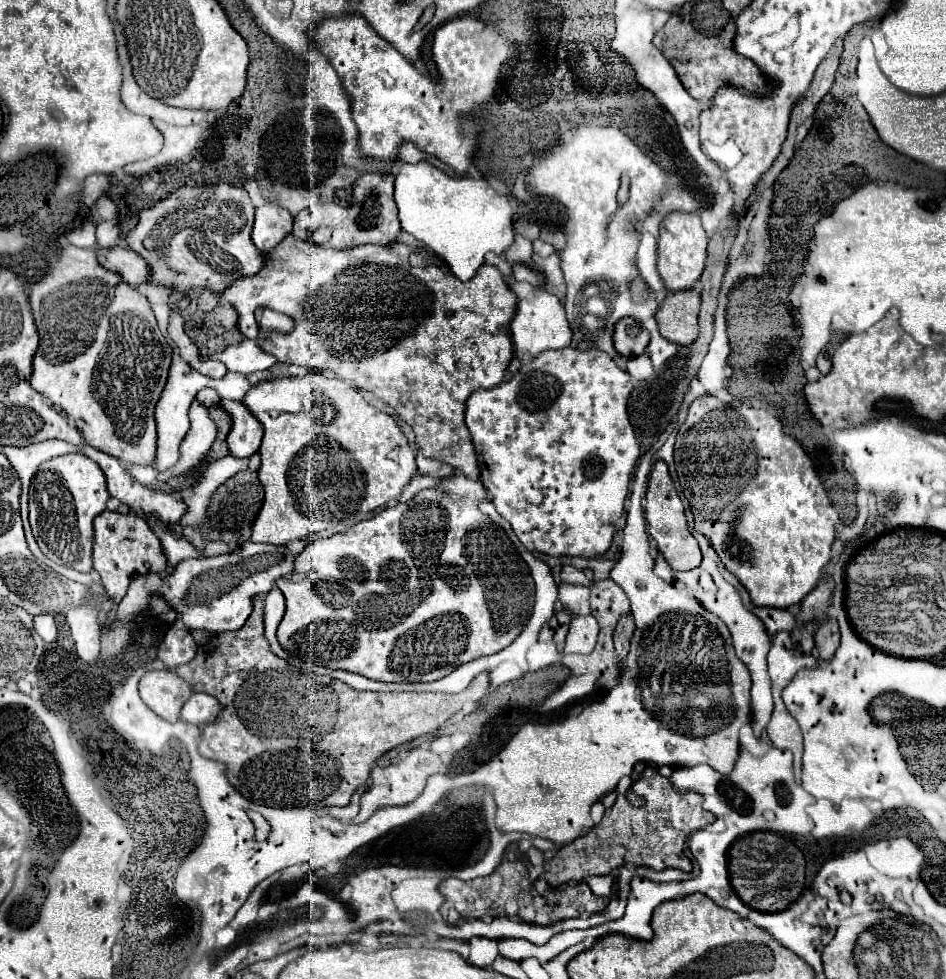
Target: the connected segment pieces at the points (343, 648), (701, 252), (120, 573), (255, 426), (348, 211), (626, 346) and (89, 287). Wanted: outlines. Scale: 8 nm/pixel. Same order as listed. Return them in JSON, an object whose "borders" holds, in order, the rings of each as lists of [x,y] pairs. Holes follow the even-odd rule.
{"borders":[[[[453,474],[441,480],[437,488],[417,492],[411,502],[381,510],[371,520],[363,520],[351,526],[347,532],[309,542],[295,560],[295,572],[291,576],[277,580],[277,586],[281,588],[287,600],[287,610],[277,630],[277,638],[283,650],[287,650],[293,658],[299,658],[303,662],[313,662],[317,666],[327,666],[333,670],[341,668],[379,682],[435,682],[449,676],[455,668],[471,660],[497,654],[505,646],[509,646],[521,634],[533,612],[533,578],[529,574],[529,566],[519,556],[517,548],[507,538],[507,534],[499,526],[495,528],[495,524],[485,514],[481,514],[479,502],[485,498],[489,498],[489,494],[479,480],[469,480],[463,474]],[[479,578],[487,578],[487,590]]],[[[671,212],[669,216],[665,216],[663,220],[663,226],[659,230],[659,244],[657,244],[657,268],[659,268],[659,274],[665,282],[667,288],[679,292],[679,290],[685,290],[689,286],[693,286],[701,272],[703,272],[703,266],[705,266],[705,248],[707,248],[707,234],[701,226],[701,216],[691,212],[691,214],[685,214],[685,212]]],[[[101,512],[95,518],[95,544],[93,544],[93,568],[99,572],[101,582],[107,588],[109,598],[119,604],[121,598],[127,594],[129,582],[133,574],[141,574],[149,570],[163,572],[167,558],[163,556],[159,538],[149,528],[145,518],[137,514],[119,514],[119,512]]],[[[221,400],[221,406],[227,410],[229,416],[233,416],[233,428],[227,436],[229,454],[233,458],[251,458],[259,450],[263,438],[259,420],[241,402]]],[[[365,172],[357,178],[353,186],[353,202],[339,206],[339,204],[325,204],[319,206],[319,218],[311,214],[311,210],[303,210],[293,224],[293,234],[297,238],[309,240],[323,248],[351,248],[361,244],[377,244],[377,246],[389,246],[399,242],[401,226],[397,220],[397,206],[393,200],[393,174],[381,174],[381,172]]],[[[621,318],[615,324],[613,346],[621,356],[639,356],[649,344],[649,332],[635,318]]],[[[115,220],[99,222],[97,244],[93,248],[67,246],[61,252],[59,260],[51,264],[47,276],[41,282],[29,286],[27,292],[41,338],[37,356],[33,358],[31,384],[39,394],[49,398],[75,420],[89,446],[115,456],[123,464],[149,466],[157,456],[157,424],[153,410],[161,398],[165,380],[169,378],[173,346],[159,332],[149,300],[119,280],[119,276],[101,268],[97,260],[99,248],[119,244],[119,232],[121,230]]]]}

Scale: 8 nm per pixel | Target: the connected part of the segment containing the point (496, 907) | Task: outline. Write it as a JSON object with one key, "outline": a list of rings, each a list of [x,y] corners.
{"outline":[[[503,860],[495,872],[489,876],[481,876],[469,882],[461,882],[457,878],[447,878],[439,884],[441,894],[445,896],[445,902],[441,906],[441,916],[447,918],[447,912],[453,908],[459,912],[459,920],[475,920],[475,918],[519,918],[523,922],[529,922],[529,896],[533,896],[535,886],[529,880],[527,866],[523,860],[517,862],[507,862]]]}

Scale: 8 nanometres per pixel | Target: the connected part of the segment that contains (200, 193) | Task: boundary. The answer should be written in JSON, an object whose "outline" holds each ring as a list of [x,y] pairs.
{"outline":[[[227,182],[181,186],[165,200],[141,210],[139,224],[127,232],[127,246],[149,262],[151,282],[179,292],[207,286],[223,292],[233,280],[263,268],[263,254],[251,242],[255,206],[243,186]]]}

